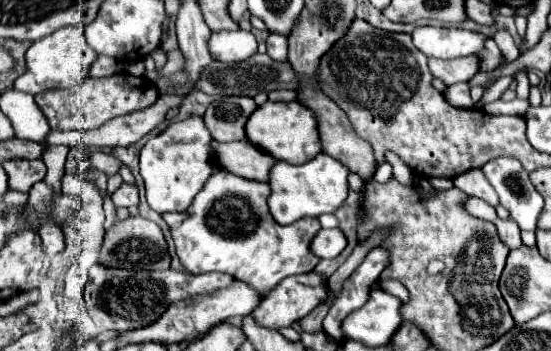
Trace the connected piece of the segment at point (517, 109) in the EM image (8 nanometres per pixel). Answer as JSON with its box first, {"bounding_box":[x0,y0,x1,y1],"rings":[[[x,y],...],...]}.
{"bounding_box":[485,99,529,117],"rings":[[[513,99],[513,101],[493,101],[485,105],[485,113],[489,115],[513,115],[513,117],[525,117],[529,109],[529,103],[523,99]]]}

